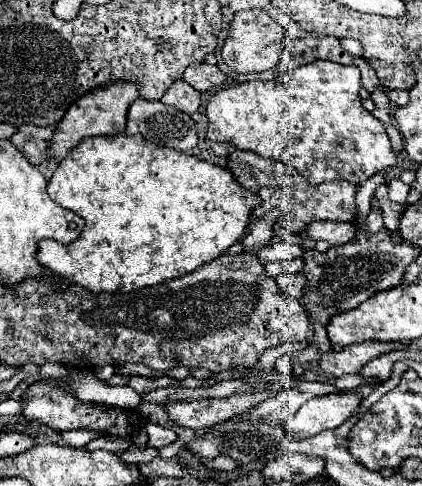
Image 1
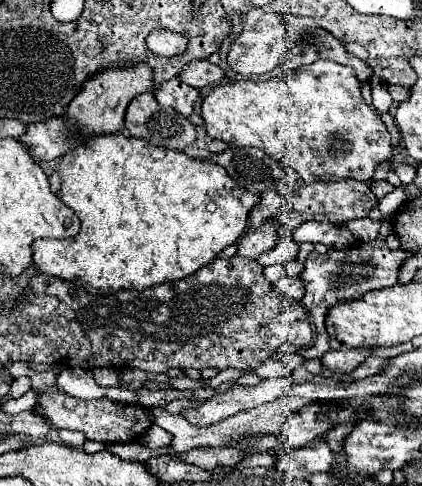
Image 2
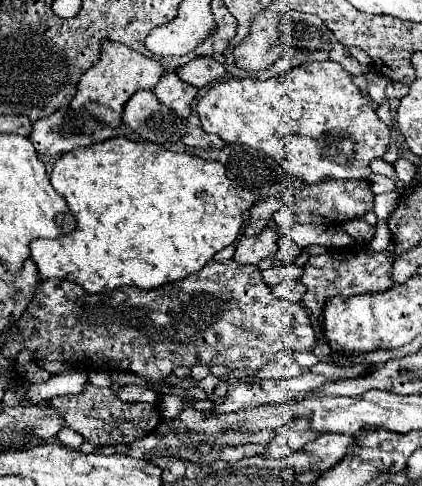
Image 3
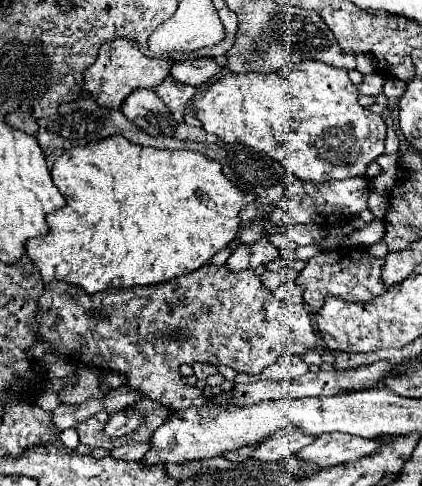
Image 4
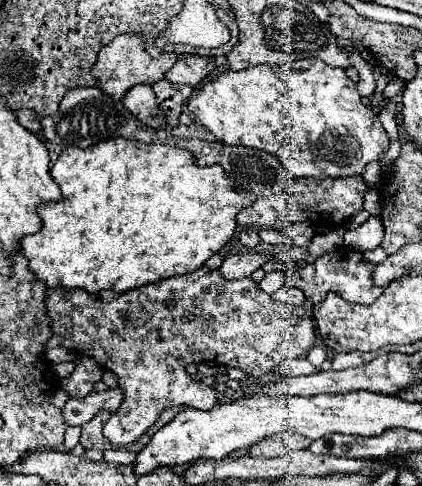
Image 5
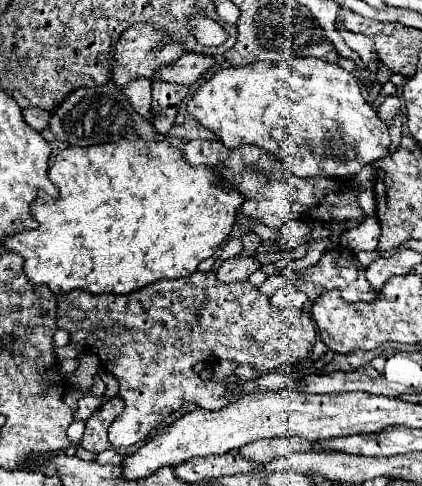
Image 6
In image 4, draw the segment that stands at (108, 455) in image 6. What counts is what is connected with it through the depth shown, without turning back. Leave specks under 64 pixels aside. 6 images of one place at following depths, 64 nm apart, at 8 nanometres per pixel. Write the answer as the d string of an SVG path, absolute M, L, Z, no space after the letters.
M132 442L120 448L110 450L110 456L114 456L116 460L128 460L128 462L140 462L140 458L148 452L148 444L140 444L140 442Z

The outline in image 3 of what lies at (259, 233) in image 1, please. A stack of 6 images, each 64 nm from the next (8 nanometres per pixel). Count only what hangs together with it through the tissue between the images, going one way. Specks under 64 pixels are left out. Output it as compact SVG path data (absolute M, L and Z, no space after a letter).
M264 228L258 236L252 238L240 238L236 252L234 252L234 262L238 264L254 264L258 266L258 262L272 258L276 254L276 232L270 228Z

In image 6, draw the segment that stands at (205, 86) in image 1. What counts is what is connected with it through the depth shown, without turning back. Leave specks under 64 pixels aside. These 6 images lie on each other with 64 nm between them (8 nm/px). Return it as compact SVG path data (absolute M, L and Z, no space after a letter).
M186 52L176 62L168 66L160 66L156 72L156 78L174 82L174 84L194 84L210 66L214 66L214 58L206 54Z

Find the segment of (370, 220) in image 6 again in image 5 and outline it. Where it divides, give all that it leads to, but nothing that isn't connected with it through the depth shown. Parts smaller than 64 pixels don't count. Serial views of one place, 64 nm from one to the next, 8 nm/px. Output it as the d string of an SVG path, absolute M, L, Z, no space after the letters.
M370 216L362 226L346 232L344 246L358 252L374 250L376 246L380 246L382 236L384 236L384 228L380 224L380 216Z

